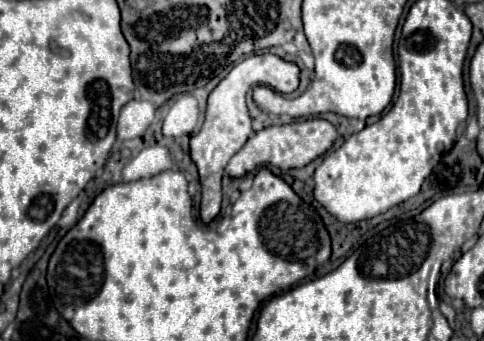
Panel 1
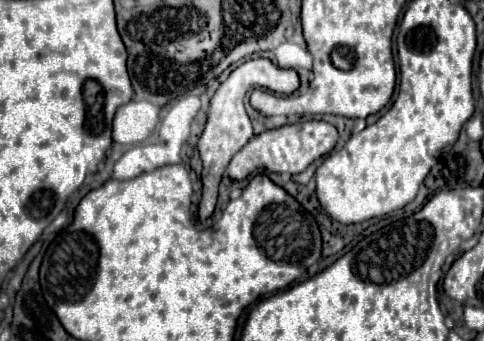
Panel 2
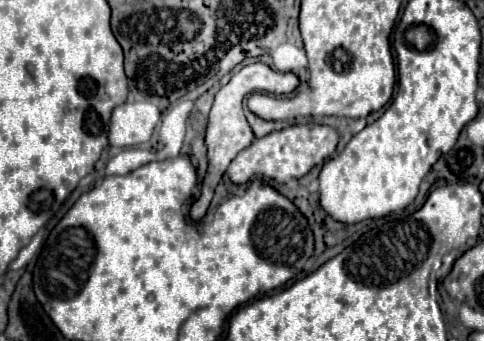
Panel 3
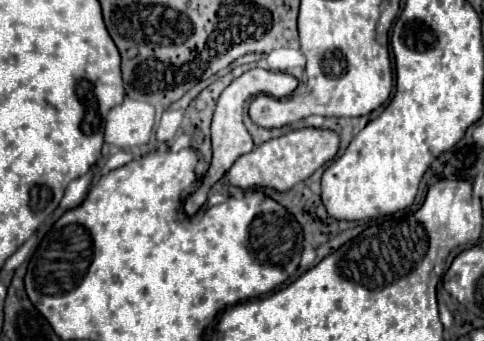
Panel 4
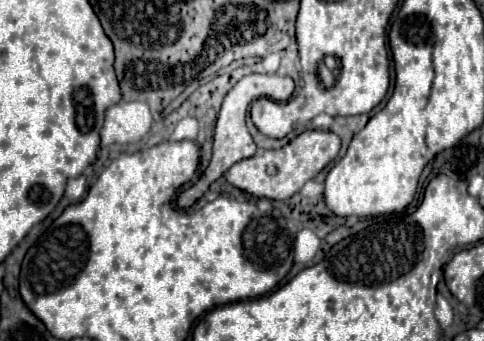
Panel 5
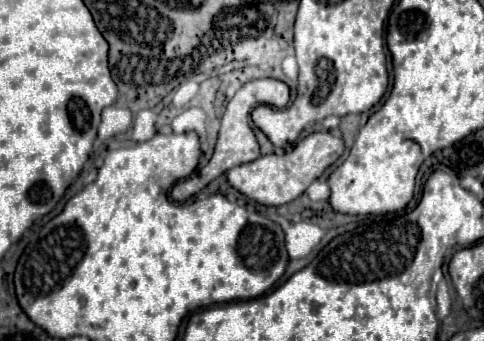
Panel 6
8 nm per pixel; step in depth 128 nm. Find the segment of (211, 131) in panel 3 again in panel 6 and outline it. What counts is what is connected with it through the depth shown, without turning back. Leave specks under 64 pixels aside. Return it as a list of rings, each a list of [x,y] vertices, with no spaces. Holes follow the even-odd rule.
[[[258,78],[258,80],[250,80],[246,82],[236,94],[234,98],[228,102],[226,106],[226,112],[222,116],[222,122],[220,122],[220,132],[218,132],[218,140],[216,140],[216,148],[214,148],[214,156],[212,160],[202,168],[198,170],[198,178],[186,178],[186,180],[180,180],[170,196],[172,200],[176,202],[186,202],[190,200],[194,194],[198,194],[200,190],[204,190],[214,178],[226,174],[230,168],[238,166],[238,164],[244,164],[244,162],[252,162],[260,156],[260,148],[258,148],[258,142],[254,138],[254,132],[248,124],[248,114],[258,106],[258,104],[268,104],[268,106],[276,106],[276,108],[284,108],[290,100],[290,88],[286,82],[282,80],[274,80],[274,78]]]

